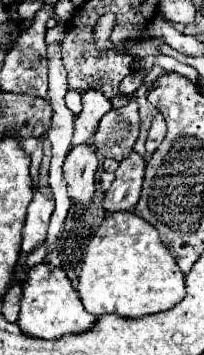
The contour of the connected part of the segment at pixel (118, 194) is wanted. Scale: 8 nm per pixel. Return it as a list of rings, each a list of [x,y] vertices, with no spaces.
[[[133,150],[127,158],[121,160],[121,164],[115,172],[115,180],[107,192],[109,198],[105,198],[105,202],[103,202],[107,212],[135,208],[135,204],[139,200],[141,184],[143,184],[145,166],[147,166],[147,160]]]

